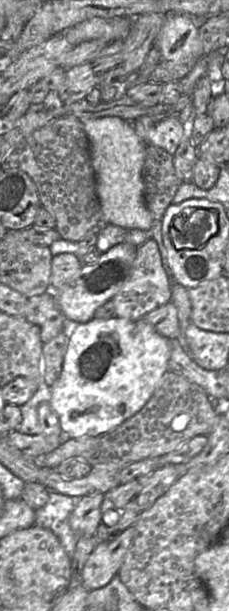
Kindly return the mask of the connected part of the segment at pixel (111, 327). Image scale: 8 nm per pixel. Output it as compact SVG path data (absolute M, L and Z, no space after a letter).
M114 317L111 319L93 318L84 324L74 324L69 332L69 342L66 354L64 356L61 375L50 389L45 388L45 399L49 401L52 410L58 416L61 429L68 438L82 439L87 437L101 436L111 432L116 427L138 413L153 396L161 379L165 373L169 371L168 364L172 352L171 341L160 335L154 329L154 327L144 319L132 321L119 317Z

